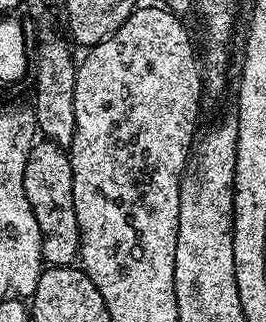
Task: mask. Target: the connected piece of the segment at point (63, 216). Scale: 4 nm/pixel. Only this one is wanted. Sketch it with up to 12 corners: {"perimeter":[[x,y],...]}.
{"perimeter":[[33,143],[23,172],[41,257],[72,266],[81,249],[68,153]]}

